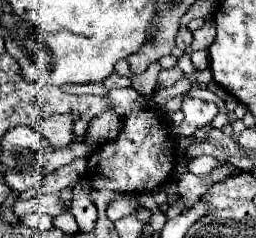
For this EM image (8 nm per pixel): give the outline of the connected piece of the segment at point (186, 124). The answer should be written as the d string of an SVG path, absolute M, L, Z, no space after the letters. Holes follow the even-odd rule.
M186 98L182 102L184 122L176 128L177 135L193 135L200 126L212 124L214 116L218 114L218 106L214 102L204 102L198 98ZM179 129L179 131L177 130Z

